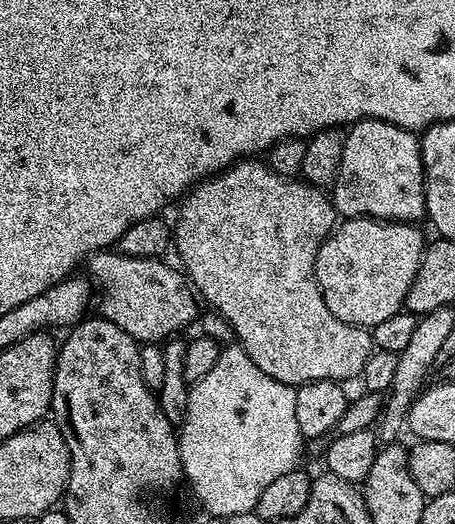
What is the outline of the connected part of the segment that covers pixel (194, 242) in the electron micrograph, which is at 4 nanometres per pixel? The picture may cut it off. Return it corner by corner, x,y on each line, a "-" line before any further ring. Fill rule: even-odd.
296,179
292,185
210,185
208,181
198,182
178,202
179,214
173,220
173,249
179,252
179,257
183,260
182,268
189,278
190,284
197,290
198,296
204,302
207,301
231,324
231,329
235,332
234,340
243,346
243,350
273,379
277,379
286,385
296,387
305,384
307,381
338,381
347,383
350,377
358,378
362,374
365,363
373,351
371,344
371,334
362,325
350,325
341,319
337,319
325,307
325,299
321,295
321,287
315,278
315,260
320,245
327,240
329,234
336,228
337,214
330,196
327,197
322,188
308,184
303,179

